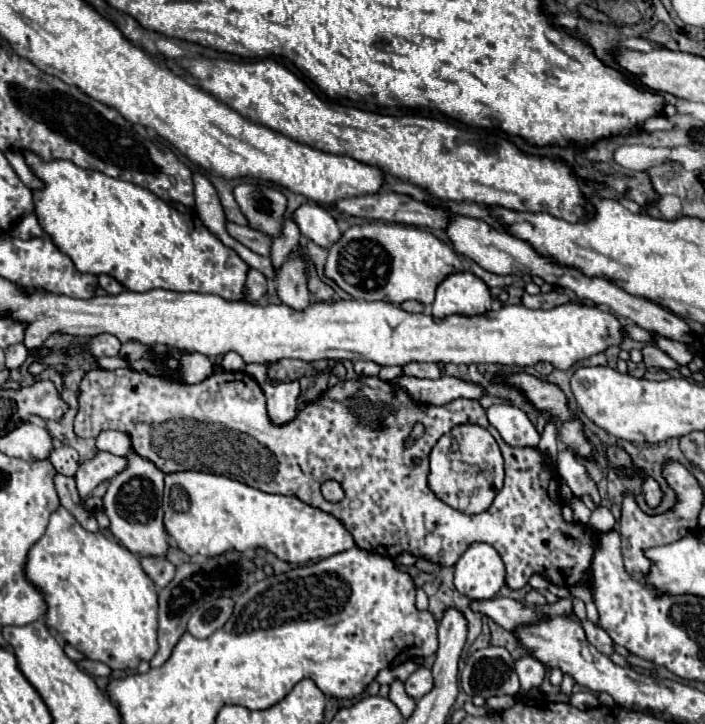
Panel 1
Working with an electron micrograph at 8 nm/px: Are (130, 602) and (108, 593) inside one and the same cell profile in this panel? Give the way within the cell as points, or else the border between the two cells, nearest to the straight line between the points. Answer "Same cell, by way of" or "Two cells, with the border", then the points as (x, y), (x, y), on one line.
Same cell, by way of (113, 604)

